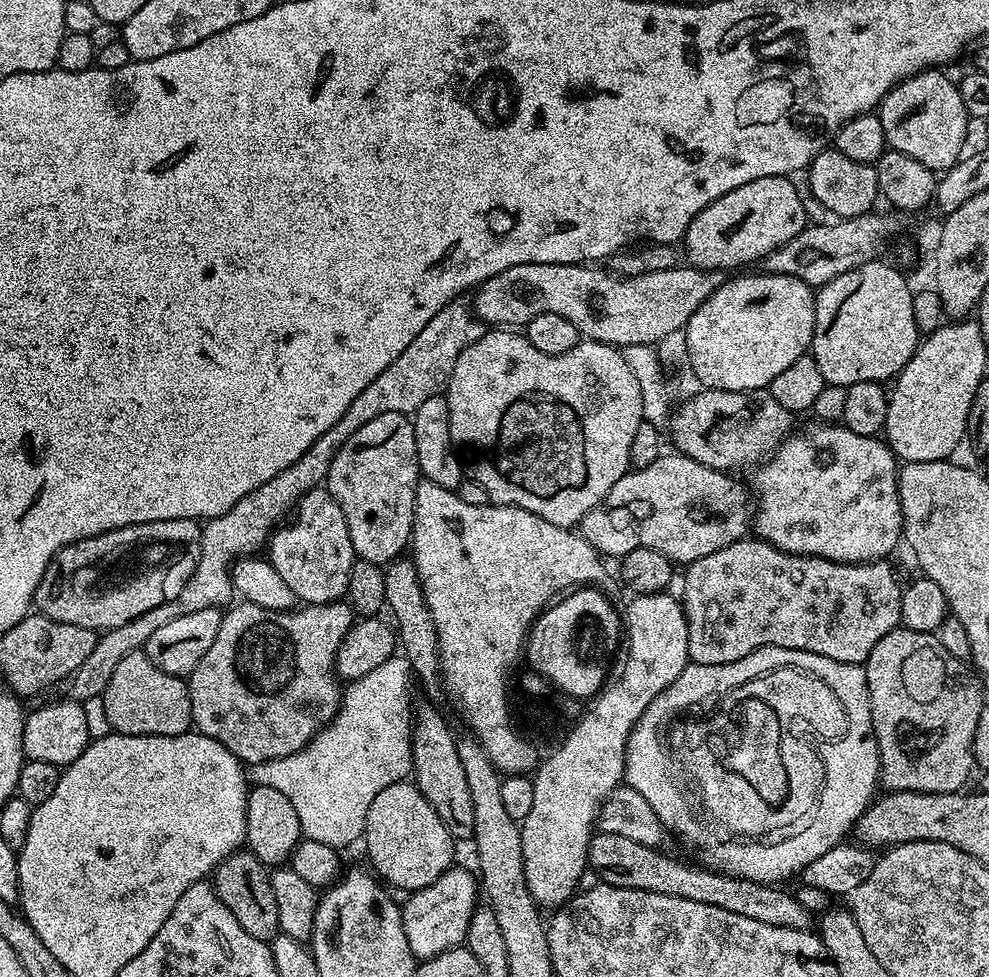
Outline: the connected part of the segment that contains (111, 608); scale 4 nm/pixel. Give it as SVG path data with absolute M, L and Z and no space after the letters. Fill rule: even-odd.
M174 518L82 538L53 556L46 566L46 574L42 574L42 582L38 582L35 611L54 622L82 626L97 634L126 626L126 622L146 614L146 610L154 610L168 601L164 576L170 575L183 560L199 560L201 531L197 521ZM136 584L144 584L148 592Z

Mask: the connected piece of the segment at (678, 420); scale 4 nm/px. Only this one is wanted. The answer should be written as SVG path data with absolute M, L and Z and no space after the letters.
M704 388L697 396L690 397L677 412L675 409L671 413L670 433L672 432L672 440L676 443L677 453L694 458L699 464L716 468L719 472L728 472L732 468L744 468L747 464L756 466L767 461L793 431L792 420L793 413L778 406L774 394L770 394L767 388L755 388L749 392Z

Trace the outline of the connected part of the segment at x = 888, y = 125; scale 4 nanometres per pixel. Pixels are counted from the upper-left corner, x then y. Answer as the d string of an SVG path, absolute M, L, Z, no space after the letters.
M944 70L919 72L895 84L880 103L878 115L882 122L882 130L886 130L888 148L894 152L906 154L906 158L914 158L914 162L922 162L930 171L943 174L954 167L965 155L964 143L968 140L968 124L970 117L966 106L962 106L962 94L957 81L951 80Z

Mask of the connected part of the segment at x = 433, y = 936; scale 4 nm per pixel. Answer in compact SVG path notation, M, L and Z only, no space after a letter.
M453 866L442 874L442 878L438 878L438 882L411 893L405 899L408 901L403 901L402 926L406 930L406 942L410 942L410 950L416 957L427 958L429 956L437 956L451 948L459 948L467 941L470 918L476 913L478 907L476 888L478 892L478 880L473 873L471 876L466 869Z

